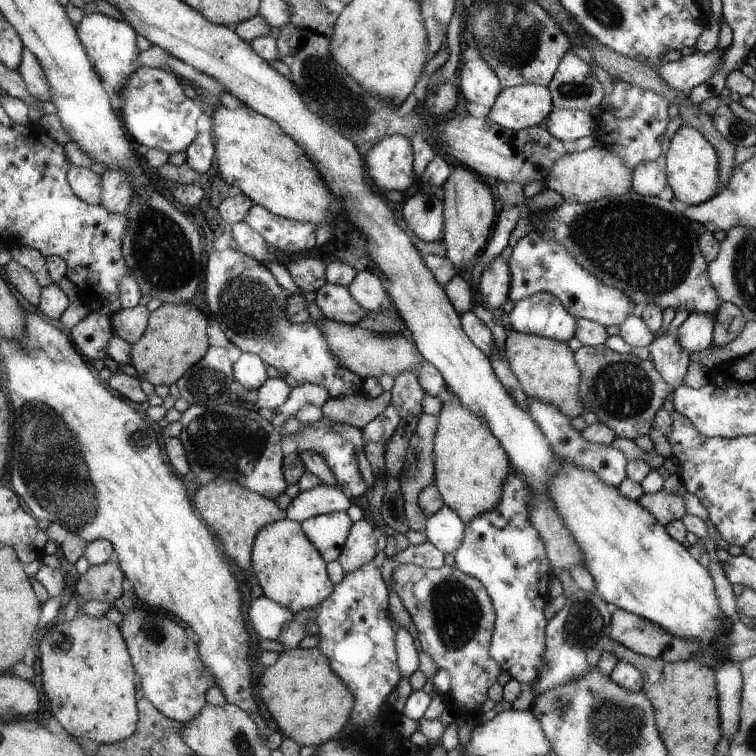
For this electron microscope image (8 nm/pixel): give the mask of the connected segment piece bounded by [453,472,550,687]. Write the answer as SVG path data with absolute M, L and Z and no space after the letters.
M513 472L503 483L502 502L466 524L462 546L453 553L455 568L482 582L492 605L496 604L496 636L491 639L491 656L496 656L503 670L524 687L539 679L539 668L546 664L544 606L550 580L544 544L529 520L529 501L526 481L522 474Z

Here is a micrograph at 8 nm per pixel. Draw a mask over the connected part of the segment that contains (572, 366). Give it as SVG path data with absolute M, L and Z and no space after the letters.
M513 329L507 330L507 336L505 356L512 372L522 385L526 397L554 406L562 412L562 415L570 419L581 416L587 408L580 396L579 384L582 382L582 372L580 372L574 353L567 344L563 341L518 333Z

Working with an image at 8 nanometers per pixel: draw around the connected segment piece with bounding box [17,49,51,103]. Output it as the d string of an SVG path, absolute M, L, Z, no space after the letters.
M24 50L17 71L28 93L40 103L51 101L49 87L39 61L30 50Z

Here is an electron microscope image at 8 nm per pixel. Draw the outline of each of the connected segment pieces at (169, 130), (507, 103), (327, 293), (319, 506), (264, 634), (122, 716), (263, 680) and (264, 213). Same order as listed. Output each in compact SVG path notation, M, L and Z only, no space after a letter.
M142 66L117 93L123 108L118 109L124 116L124 127L131 133L137 144L150 149L159 149L172 155L186 152L197 139L198 118L202 110L196 102L186 98L178 77L166 69Z
M527 83L504 87L487 118L501 128L522 131L540 125L552 112L550 90Z
M327 282L315 294L316 305L325 319L354 325L358 324L366 312L344 286Z
M322 483L318 487L301 491L291 500L285 512L290 521L302 523L319 515L347 511L351 505L349 496L344 494L342 488Z
M262 595L251 599L248 612L252 633L258 639L277 640L284 623L294 616L284 606Z
M79 612L71 622L52 626L38 644L42 683L56 720L78 739L102 744L118 743L133 736L139 722L136 712L136 674L124 638L108 618L88 618Z
M297 647L280 653L276 664L264 668L258 685L260 698L270 712L270 716L276 721L280 734L284 738L294 739L301 748L305 746L318 747L322 743L335 739L349 722L352 710L354 710L355 700L351 690L332 670L328 656L320 652L317 647L309 650Z
M253 205L243 222L258 232L273 250L288 254L306 253L316 244L314 228L309 223L280 217L259 205Z

